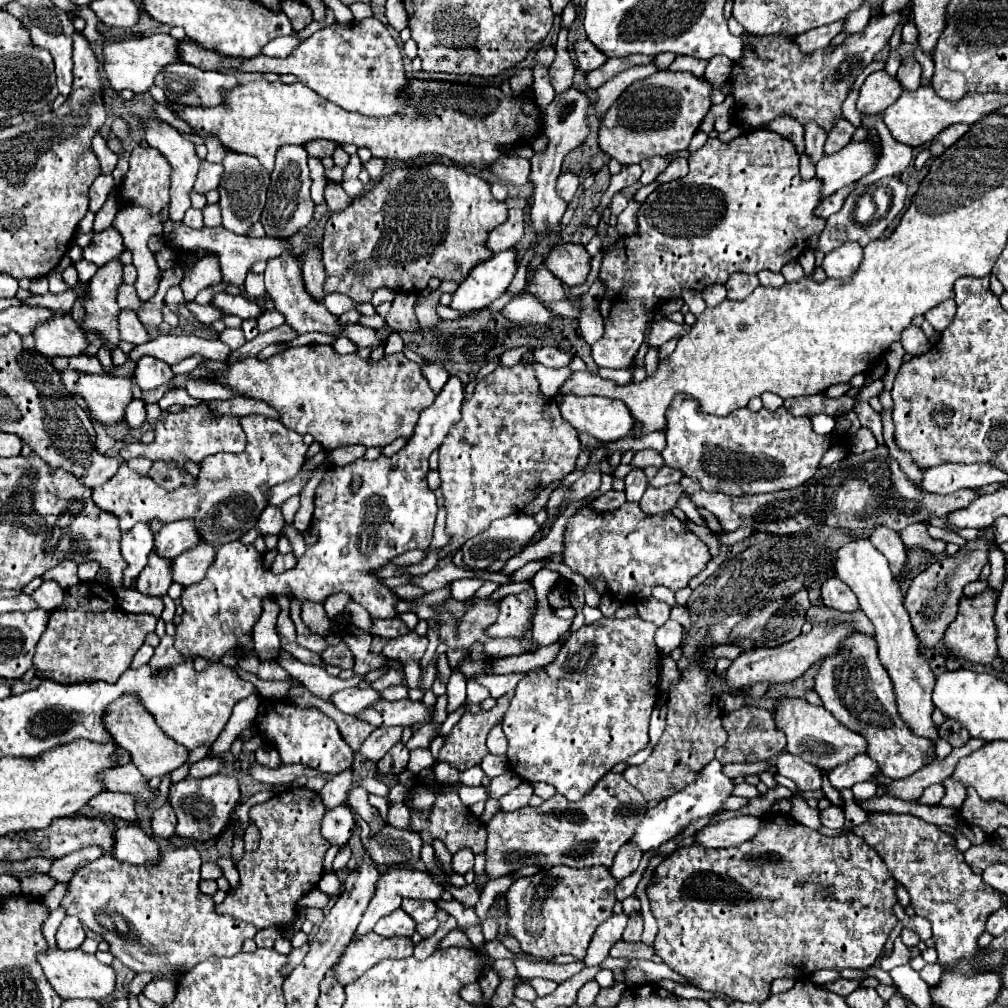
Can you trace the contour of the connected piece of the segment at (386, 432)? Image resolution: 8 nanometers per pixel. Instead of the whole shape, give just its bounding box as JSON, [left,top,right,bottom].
[142,346,436,450]

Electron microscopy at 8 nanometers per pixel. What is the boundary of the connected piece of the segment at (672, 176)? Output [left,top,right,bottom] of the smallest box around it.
[656,158,688,184]

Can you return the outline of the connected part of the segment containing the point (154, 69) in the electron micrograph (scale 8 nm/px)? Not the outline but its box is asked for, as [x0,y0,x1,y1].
[102,34,178,94]

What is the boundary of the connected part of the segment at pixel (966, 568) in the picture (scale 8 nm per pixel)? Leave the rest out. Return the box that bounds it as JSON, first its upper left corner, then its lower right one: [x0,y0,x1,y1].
[904,526,996,648]

